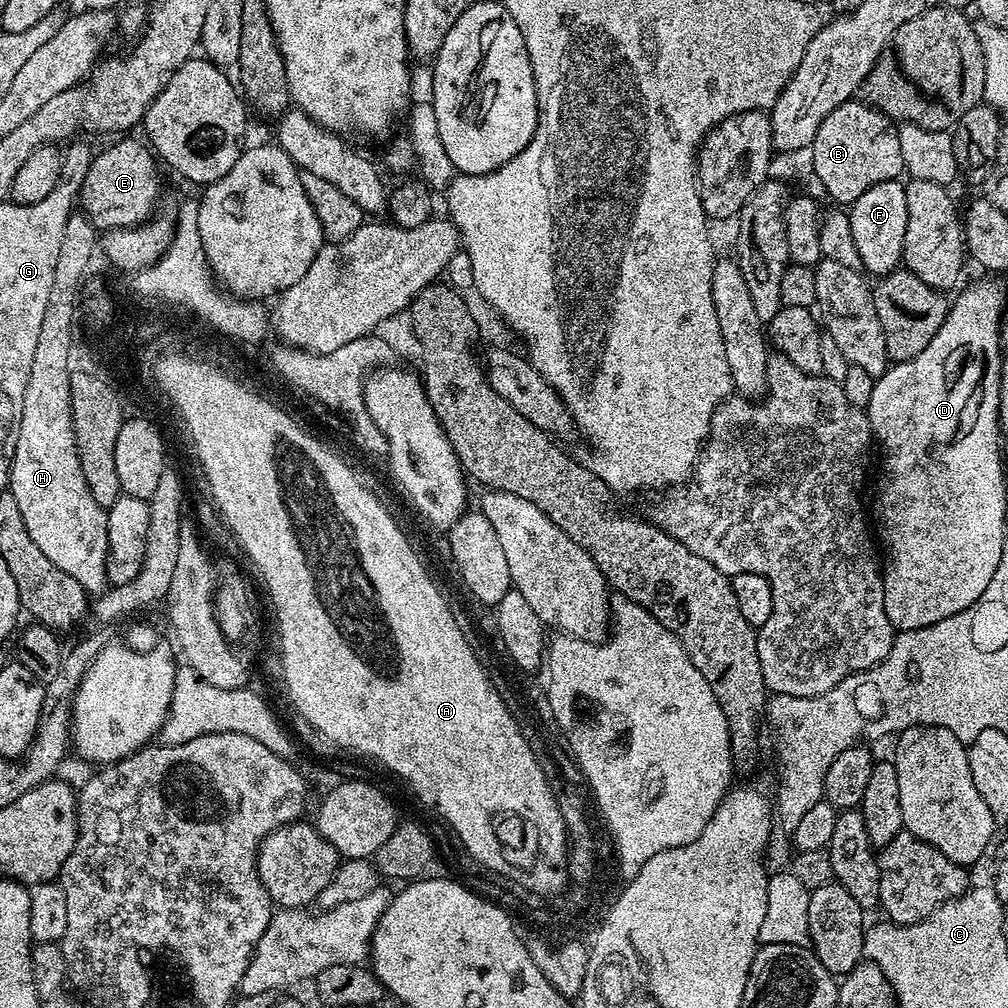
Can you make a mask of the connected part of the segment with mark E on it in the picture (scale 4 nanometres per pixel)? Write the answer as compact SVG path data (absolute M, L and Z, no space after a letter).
M120 138L117 144L112 144L104 153L93 155L92 161L90 162L90 170L86 174L86 178L82 182L80 187L80 194L78 197L78 208L79 211L84 213L88 217L90 223L97 230L111 230L114 228L135 228L151 219L153 219L154 213L152 212L156 208L156 199L160 196L160 168L161 165L158 163L157 157L154 155L153 149L149 147L143 139L140 140L124 140L128 138Z

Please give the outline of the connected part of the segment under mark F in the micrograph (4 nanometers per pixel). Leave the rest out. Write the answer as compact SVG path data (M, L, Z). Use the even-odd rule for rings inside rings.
M899 179L878 182L878 186L870 186L862 198L858 198L847 209L850 222L850 234L854 234L854 244L858 246L858 256L862 258L863 271L873 272L873 277L883 278L889 272L901 267L904 259L904 243L906 242L906 190Z

